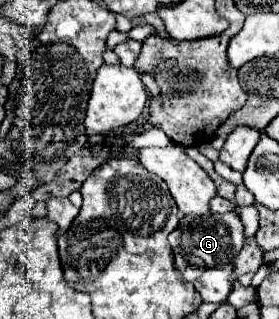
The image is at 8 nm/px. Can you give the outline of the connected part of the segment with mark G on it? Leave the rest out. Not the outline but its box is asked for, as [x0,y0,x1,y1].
[168,212,244,302]

